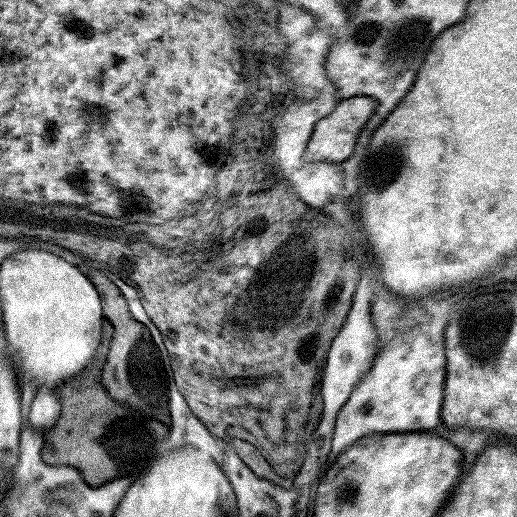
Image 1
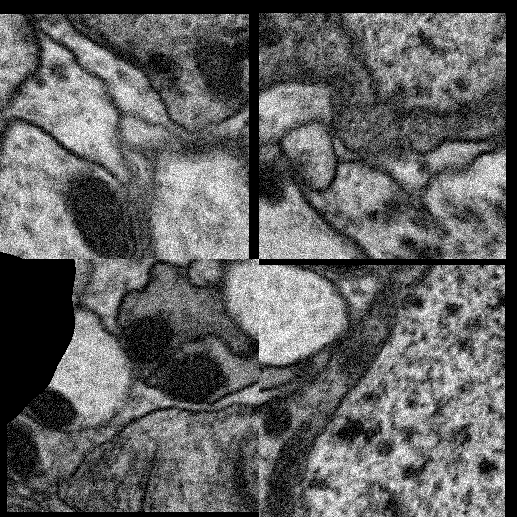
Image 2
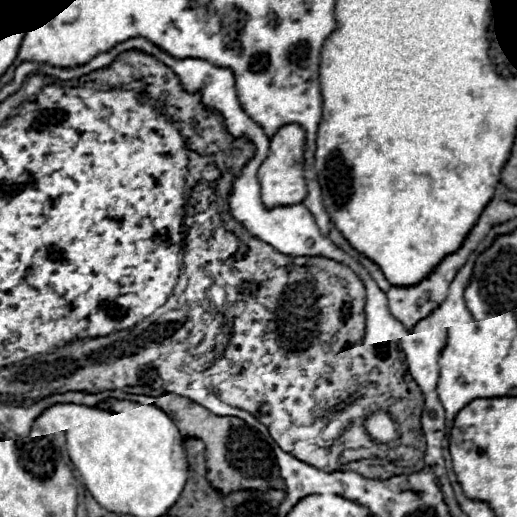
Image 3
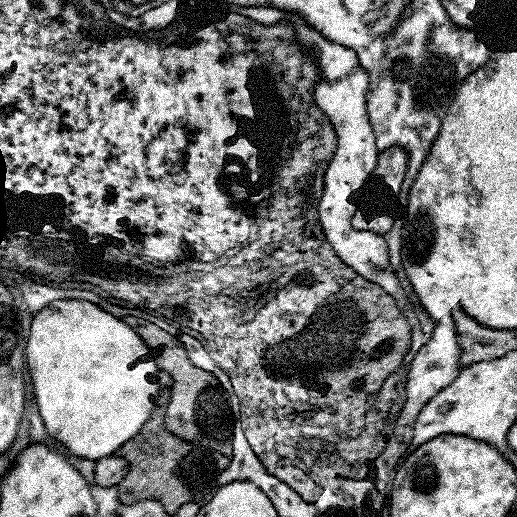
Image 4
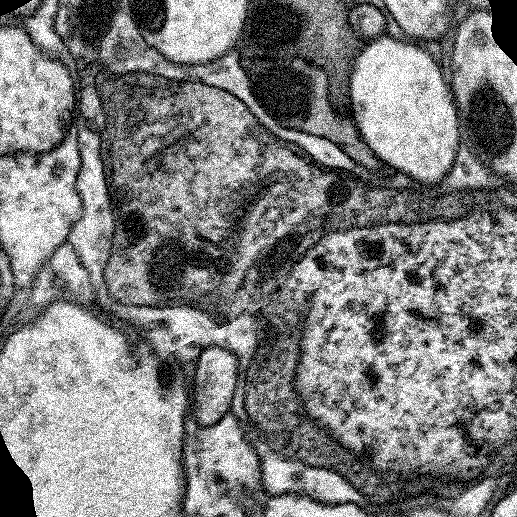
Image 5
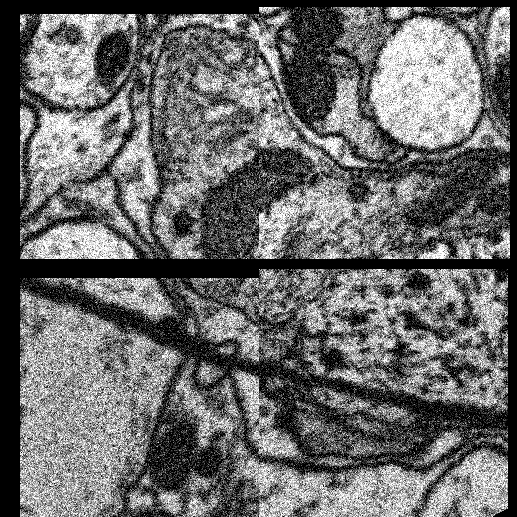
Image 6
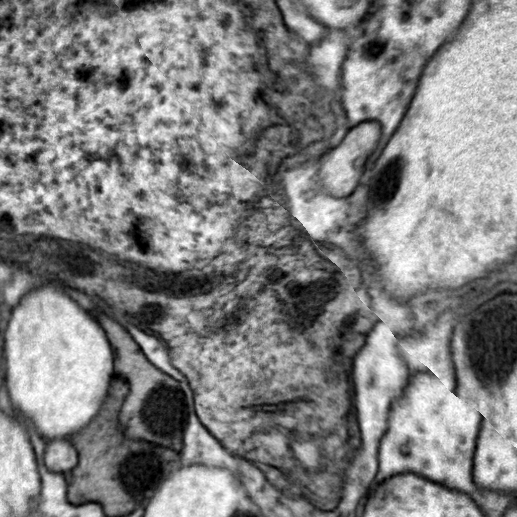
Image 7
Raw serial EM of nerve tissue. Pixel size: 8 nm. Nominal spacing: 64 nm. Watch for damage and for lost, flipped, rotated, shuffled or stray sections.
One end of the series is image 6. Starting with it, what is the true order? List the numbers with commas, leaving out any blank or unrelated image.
6, 4, 1, 3, 7, 2, 5

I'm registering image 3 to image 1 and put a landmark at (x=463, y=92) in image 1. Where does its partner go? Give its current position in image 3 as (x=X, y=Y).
(x=368, y=88)

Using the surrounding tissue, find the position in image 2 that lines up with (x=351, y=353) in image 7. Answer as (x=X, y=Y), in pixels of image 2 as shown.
(x=146, y=70)

